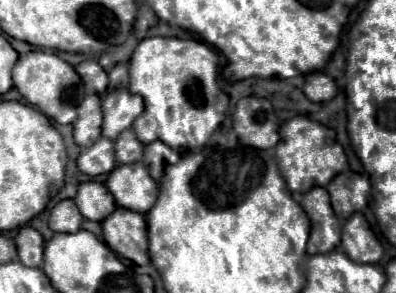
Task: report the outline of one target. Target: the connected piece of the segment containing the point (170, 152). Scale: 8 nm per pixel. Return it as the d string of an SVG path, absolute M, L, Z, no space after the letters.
M155 140L151 144L145 146L145 156L143 156L143 164L149 168L149 174L155 178L155 180L161 180L163 176L163 170L167 164L177 164L179 162L179 152L169 148L167 144Z

